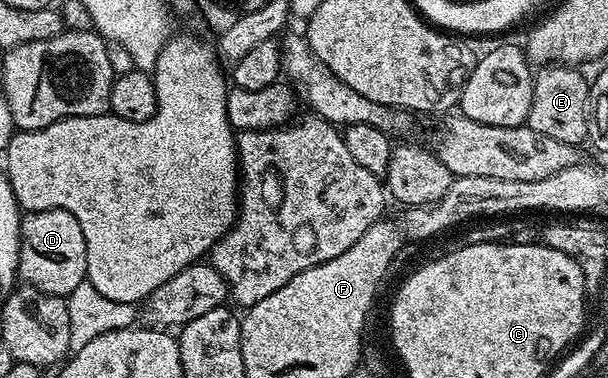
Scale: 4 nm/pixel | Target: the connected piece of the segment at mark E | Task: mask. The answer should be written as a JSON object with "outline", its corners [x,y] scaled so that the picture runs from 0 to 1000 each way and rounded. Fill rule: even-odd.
{"outline":[[[893,172],[878,190],[877,278],[865,333],[916,373],[957,381],[972,344],[972,220],[939,172]]]}

